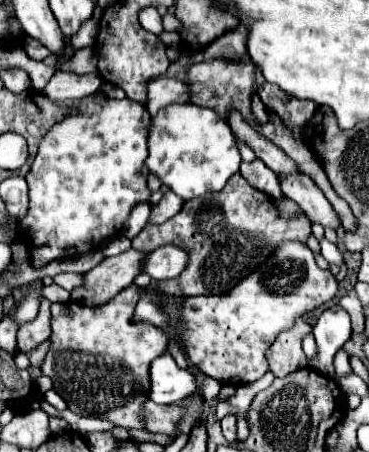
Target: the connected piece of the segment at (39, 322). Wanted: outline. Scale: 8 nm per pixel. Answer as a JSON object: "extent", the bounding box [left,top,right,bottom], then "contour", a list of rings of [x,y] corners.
{"extent":[18,300,50,354],"contour":[[[42,300],[38,316],[32,322],[22,324],[18,330],[18,350],[28,354],[48,338],[50,338],[50,302]]]}

